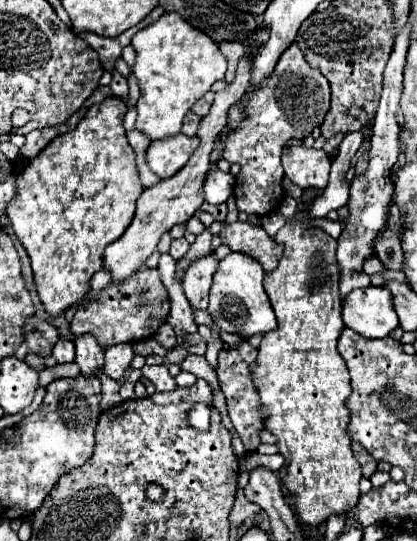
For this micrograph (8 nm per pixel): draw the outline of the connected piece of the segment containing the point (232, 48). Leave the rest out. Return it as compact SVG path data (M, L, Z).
M224 41L224 45L220 45L222 53L228 57L228 73L226 73L226 81L230 83L234 79L234 71L238 65L238 59L244 55L244 45L240 45L238 41Z

